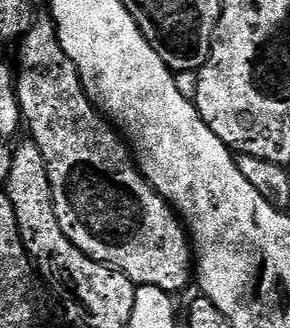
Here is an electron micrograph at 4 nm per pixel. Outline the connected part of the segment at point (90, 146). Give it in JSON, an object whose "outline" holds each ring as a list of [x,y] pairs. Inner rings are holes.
{"outline":[[[49,16],[39,17],[30,30],[22,35],[18,48],[18,70],[16,66],[18,107],[22,110],[22,121],[25,129],[30,129],[29,137],[40,148],[40,156],[44,156],[44,164],[48,168],[48,180],[52,184],[54,204],[59,209],[60,228],[66,231],[68,240],[72,240],[72,244],[76,244],[76,248],[80,248],[80,252],[84,252],[92,260],[103,262],[106,266],[113,266],[114,269],[124,272],[138,286],[151,285],[153,288],[176,292],[176,290],[184,289],[189,282],[191,285],[192,243],[182,219],[178,217],[174,207],[150,187],[148,180],[138,170],[133,153],[124,141],[123,135],[105,117],[100,116],[94,103],[91,102],[82,86],[76,64],[68,56],[68,52],[64,52],[64,48],[58,42],[58,29],[54,27],[54,19]]]}

